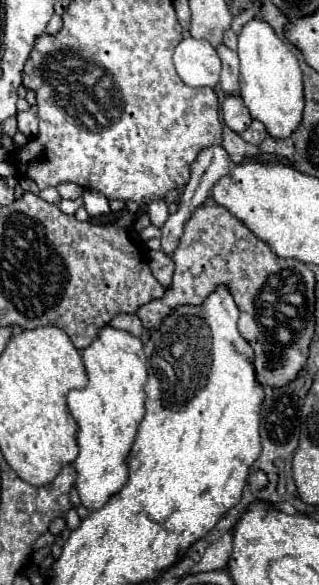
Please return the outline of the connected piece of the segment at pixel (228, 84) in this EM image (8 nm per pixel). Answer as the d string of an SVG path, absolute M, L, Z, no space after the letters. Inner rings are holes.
M219 45L217 53L221 57L223 69L221 69L221 89L225 95L239 93L239 57L235 51L231 51L227 45Z

